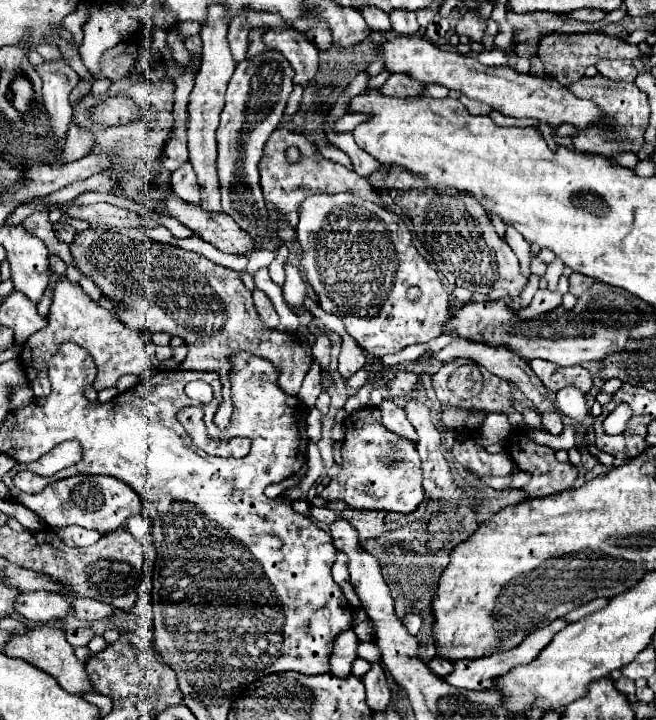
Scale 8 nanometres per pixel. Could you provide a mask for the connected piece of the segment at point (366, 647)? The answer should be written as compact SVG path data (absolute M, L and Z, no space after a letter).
M358 643L358 655L362 657L362 659L366 659L366 661L376 661L376 663L380 663L382 665L382 661L380 661L380 649L378 649L378 645L376 643Z

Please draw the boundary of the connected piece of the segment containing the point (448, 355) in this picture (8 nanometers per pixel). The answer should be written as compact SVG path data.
M454 339L454 341L452 341L450 345L446 345L442 351L438 351L438 353L424 353L424 355L420 355L414 363L422 363L422 361L426 361L426 359L436 359L436 361L440 361L440 363L446 363L446 361L454 361L454 359L460 359L460 357L462 357L462 359L468 359L468 361L474 361L476 365L486 367L490 373L498 375L500 379L506 379L506 381L514 383L514 385L534 403L534 407L542 413L542 429L548 431L550 435L560 435L560 433L562 433L564 423L562 423L562 417L558 415L560 411L558 411L558 409L554 407L554 403L548 399L542 381L532 373L532 369L528 367L528 363L526 363L524 359L520 359L516 353L512 353L512 351L508 351L508 349L504 349L504 347L490 347L490 345L466 341L466 339Z

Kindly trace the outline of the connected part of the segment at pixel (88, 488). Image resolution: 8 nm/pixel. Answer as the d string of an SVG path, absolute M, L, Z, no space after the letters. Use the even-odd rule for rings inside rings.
M10 471L2 477L6 487L10 489L10 499L16 503L22 503L30 511L34 511L42 521L46 521L50 527L68 527L68 525L80 525L84 529L94 529L100 533L110 533L126 523L128 517L142 511L140 495L126 483L122 483L116 477L108 475L76 475L68 479L54 481L44 491L36 495L26 495L18 491L12 485L12 479L16 473Z

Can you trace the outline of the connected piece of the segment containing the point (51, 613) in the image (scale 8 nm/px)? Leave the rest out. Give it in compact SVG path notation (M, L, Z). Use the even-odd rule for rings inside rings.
M22 593L14 601L16 613L26 617L28 621L48 623L52 619L60 619L70 611L70 603L64 595L56 593Z

